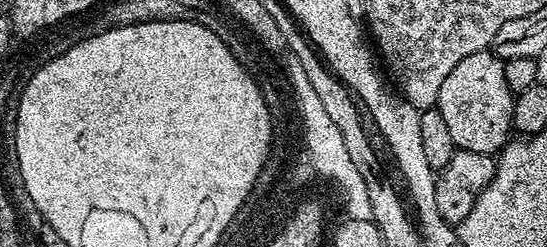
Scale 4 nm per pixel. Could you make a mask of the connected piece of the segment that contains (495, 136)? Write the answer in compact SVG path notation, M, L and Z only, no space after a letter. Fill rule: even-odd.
M491 51L466 55L450 75L446 75L446 83L442 83L442 91L438 91L435 108L439 109L446 128L450 130L450 139L454 139L457 149L478 151L479 153L499 154L508 144L512 128L512 103L514 94L506 83L504 62Z

